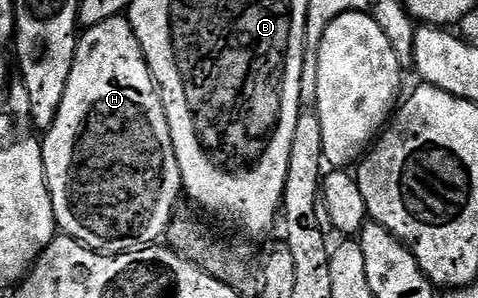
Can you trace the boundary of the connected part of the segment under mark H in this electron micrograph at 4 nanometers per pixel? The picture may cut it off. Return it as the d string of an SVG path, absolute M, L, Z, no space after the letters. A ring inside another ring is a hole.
M128 17L103 20L103 24L90 26L84 33L77 39L75 64L71 64L71 76L67 76L67 92L63 92L63 104L59 104L59 112L54 122L43 134L41 146L46 184L49 186L51 204L54 206L54 220L62 235L71 237L76 242L82 242L84 246L100 254L126 254L132 250L160 243L166 237L169 223L175 217L173 209L177 206L177 197L182 197L183 194L181 173L175 156L175 148L171 144L171 132L161 103L161 96L157 92L157 84L153 80L149 66L145 63L141 45Z

